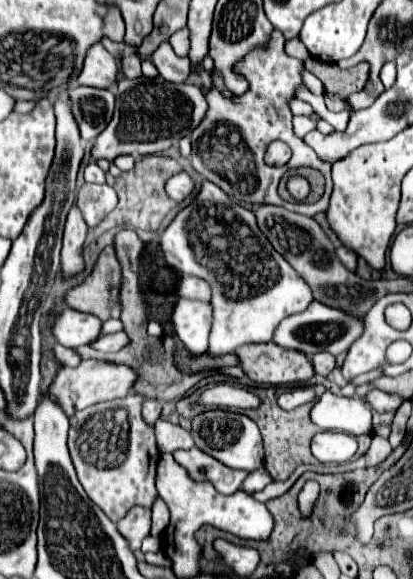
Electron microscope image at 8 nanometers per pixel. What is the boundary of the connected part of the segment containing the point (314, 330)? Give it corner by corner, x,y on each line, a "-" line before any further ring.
313,301
303,313
295,313
291,317
287,317
275,331
273,341
289,347
289,349
299,349
303,353
315,355
319,351
327,351
331,355
339,355
343,351
347,351
361,335
365,329
365,319
363,317
355,317
351,313
339,311
339,309
331,309
319,301

